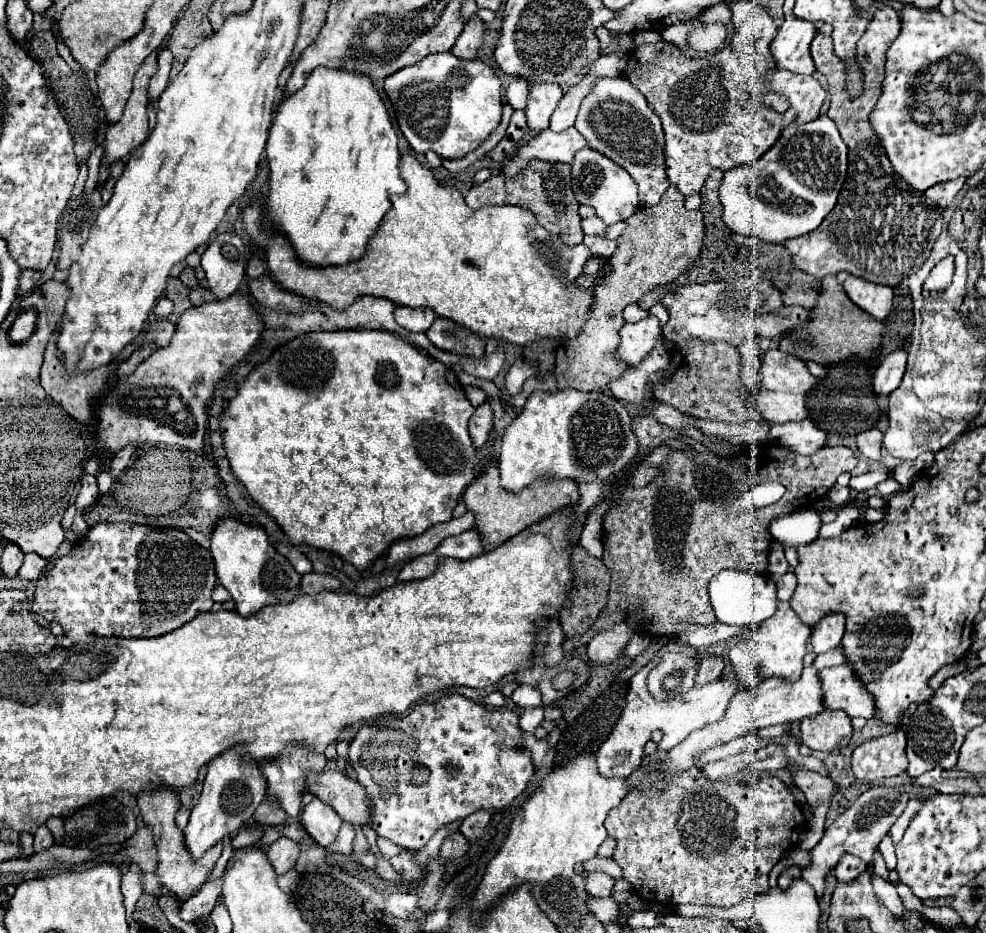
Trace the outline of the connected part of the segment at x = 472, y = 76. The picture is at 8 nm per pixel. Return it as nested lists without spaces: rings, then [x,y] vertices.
[[[434,53],[434,55],[426,57],[426,59],[422,59],[420,65],[412,65],[412,67],[406,67],[406,69],[400,69],[398,73],[394,73],[390,79],[384,81],[384,89],[386,89],[386,93],[388,93],[388,97],[390,97],[392,105],[394,105],[396,119],[398,119],[398,125],[400,125],[402,133],[406,135],[406,139],[408,139],[410,147],[414,149],[414,153],[420,153],[420,155],[424,155],[426,151],[436,151],[442,159],[462,159],[464,155],[468,155],[470,151],[480,147],[488,139],[488,135],[500,125],[500,117],[502,117],[502,83],[496,77],[494,69],[490,65],[478,61],[478,59],[468,61],[468,59],[458,59],[452,53]]]

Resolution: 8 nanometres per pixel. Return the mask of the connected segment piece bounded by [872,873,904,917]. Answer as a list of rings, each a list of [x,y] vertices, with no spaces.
[[[872,873],[872,889],[874,889],[878,901],[890,909],[890,913],[894,913],[896,917],[904,915],[904,905],[900,901],[900,897],[898,897],[896,887],[892,885],[892,881],[882,879],[880,875]]]

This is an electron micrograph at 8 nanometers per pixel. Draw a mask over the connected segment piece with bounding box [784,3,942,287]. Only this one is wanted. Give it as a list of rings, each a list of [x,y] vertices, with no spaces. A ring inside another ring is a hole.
[[[888,3],[882,5],[856,47],[856,59],[862,73],[862,95],[852,97],[846,89],[846,63],[842,59],[814,59],[814,65],[828,79],[832,105],[828,117],[836,123],[848,145],[848,177],[838,195],[838,203],[822,225],[802,237],[788,239],[784,247],[790,251],[794,265],[822,279],[826,275],[848,271],[872,283],[896,287],[904,277],[916,273],[928,259],[934,241],[942,231],[942,215],[924,193],[914,193],[894,171],[888,157],[878,145],[878,137],[868,123],[868,113],[878,101],[886,49],[898,35],[900,17]]]

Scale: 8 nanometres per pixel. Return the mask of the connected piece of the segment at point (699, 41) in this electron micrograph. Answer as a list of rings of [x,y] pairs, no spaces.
[[[708,25],[702,29],[694,29],[688,41],[696,51],[716,51],[724,41],[724,37],[726,29],[722,25]]]

